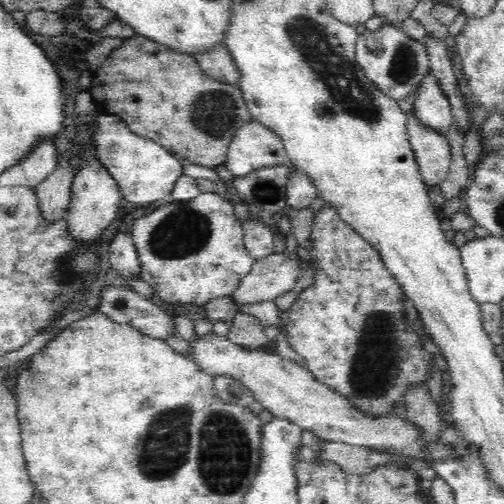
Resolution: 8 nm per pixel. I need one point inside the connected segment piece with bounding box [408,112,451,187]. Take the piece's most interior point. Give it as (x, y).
(433, 151)

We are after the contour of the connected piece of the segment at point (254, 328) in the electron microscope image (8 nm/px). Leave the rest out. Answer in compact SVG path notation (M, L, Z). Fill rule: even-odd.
M237 313L230 321L230 329L226 337L244 350L258 350L267 343L264 334L265 326L256 316Z

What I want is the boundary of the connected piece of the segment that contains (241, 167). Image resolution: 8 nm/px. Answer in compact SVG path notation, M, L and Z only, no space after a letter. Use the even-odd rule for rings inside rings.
M251 119L235 130L223 166L230 174L240 177L260 168L283 164L286 158L278 135L265 124Z

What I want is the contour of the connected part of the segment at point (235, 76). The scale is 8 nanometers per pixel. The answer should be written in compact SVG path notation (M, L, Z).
M225 45L213 52L197 55L195 60L199 63L200 68L212 79L216 79L222 84L240 88L241 74L238 72L235 59Z

